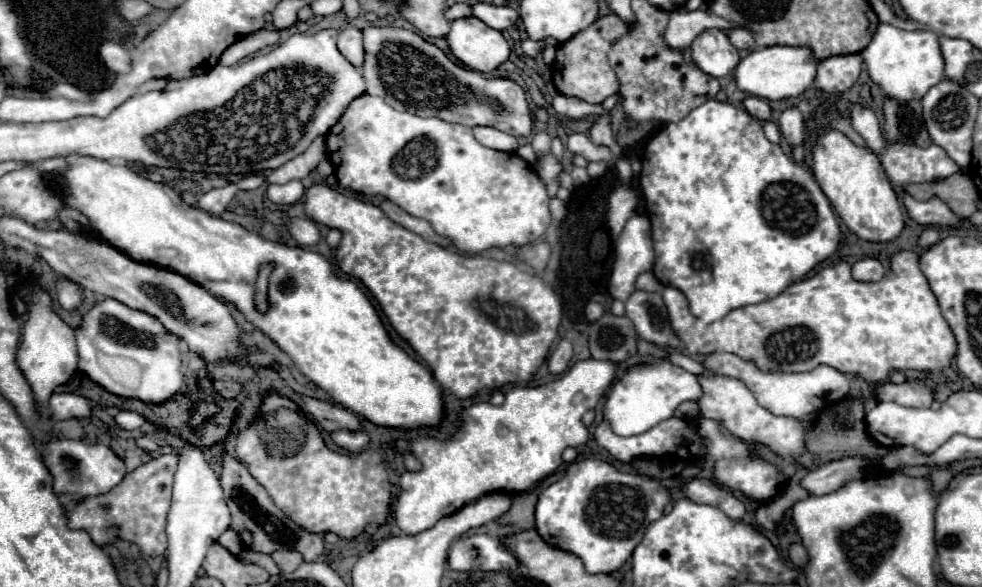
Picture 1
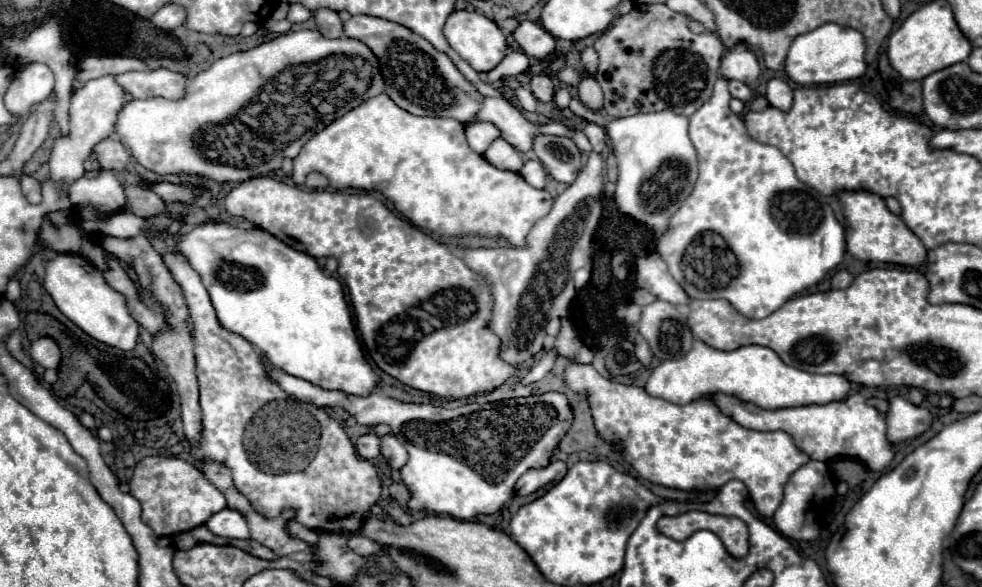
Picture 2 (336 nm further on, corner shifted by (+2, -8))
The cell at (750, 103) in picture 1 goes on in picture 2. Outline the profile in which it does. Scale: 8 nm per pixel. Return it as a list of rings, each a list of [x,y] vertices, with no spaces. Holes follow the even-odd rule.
[[[730,80],[730,82],[728,82],[728,90],[730,90],[730,94],[732,94],[734,98],[738,98],[738,100],[742,100],[742,102],[750,102],[750,98],[752,98],[752,92],[750,92],[750,88],[748,88],[744,82]]]

